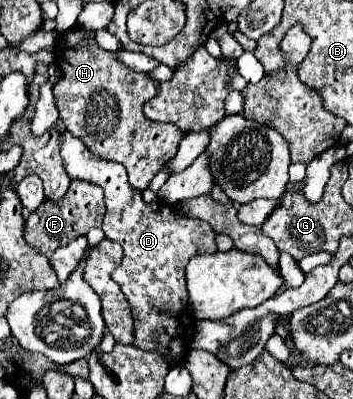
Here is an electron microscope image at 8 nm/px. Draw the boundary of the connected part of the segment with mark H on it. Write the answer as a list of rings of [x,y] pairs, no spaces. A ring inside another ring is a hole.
[[[75,26],[75,28],[67,30],[65,34],[59,34],[59,48],[55,42],[55,60],[59,60],[57,66],[61,70],[61,78],[59,78],[59,84],[53,86],[53,94],[57,98],[59,118],[61,118],[63,126],[73,136],[81,138],[83,144],[93,154],[97,154],[105,160],[123,164],[129,174],[129,184],[137,190],[145,190],[149,186],[151,178],[161,170],[161,166],[167,164],[177,154],[179,142],[183,138],[183,132],[175,124],[151,122],[143,114],[143,104],[157,94],[159,82],[153,80],[147,72],[131,70],[129,66],[119,62],[115,58],[115,54],[99,48],[99,44],[95,42],[95,30],[85,30],[81,26]]]

